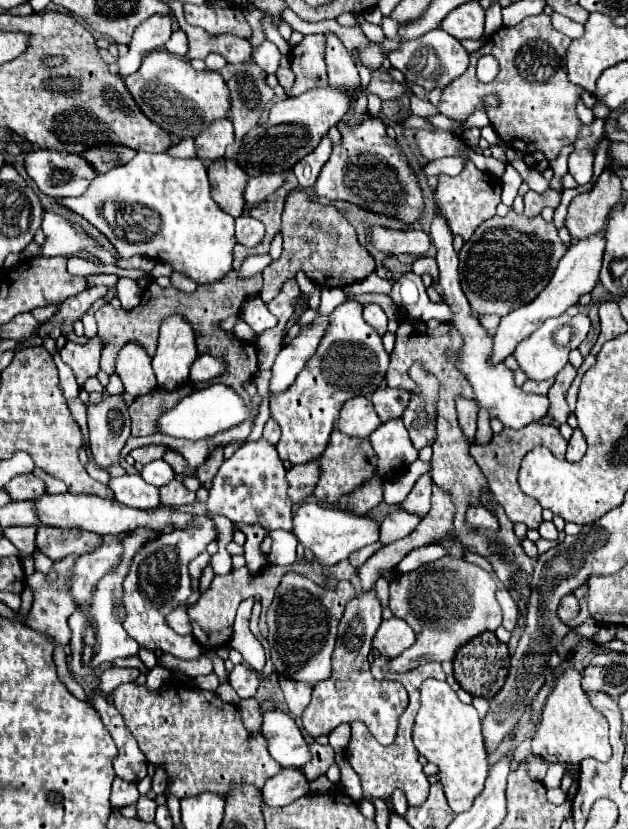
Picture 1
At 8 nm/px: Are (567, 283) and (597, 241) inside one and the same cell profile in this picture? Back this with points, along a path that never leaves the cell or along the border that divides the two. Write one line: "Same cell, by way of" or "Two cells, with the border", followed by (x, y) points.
Same cell, by way of (581, 262)

